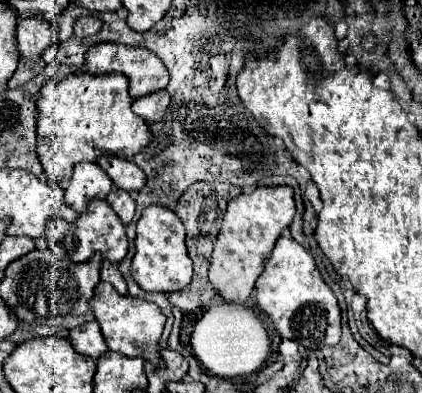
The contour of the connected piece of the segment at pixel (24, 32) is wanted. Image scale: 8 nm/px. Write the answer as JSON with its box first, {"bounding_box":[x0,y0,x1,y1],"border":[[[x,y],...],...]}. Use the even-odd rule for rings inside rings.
{"bounding_box":[17,18,53,60],"border":[[[25,18],[17,24],[17,48],[25,58],[37,60],[51,44],[53,32],[45,18]]]}

